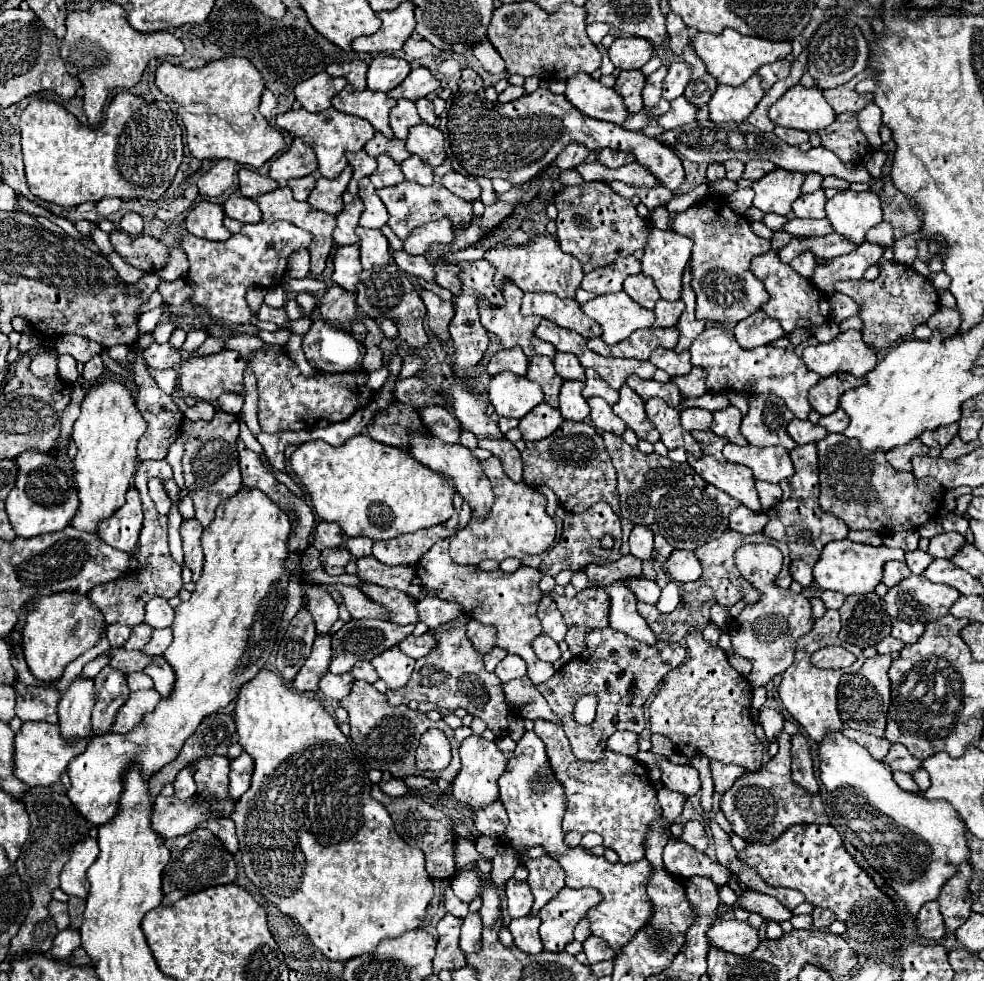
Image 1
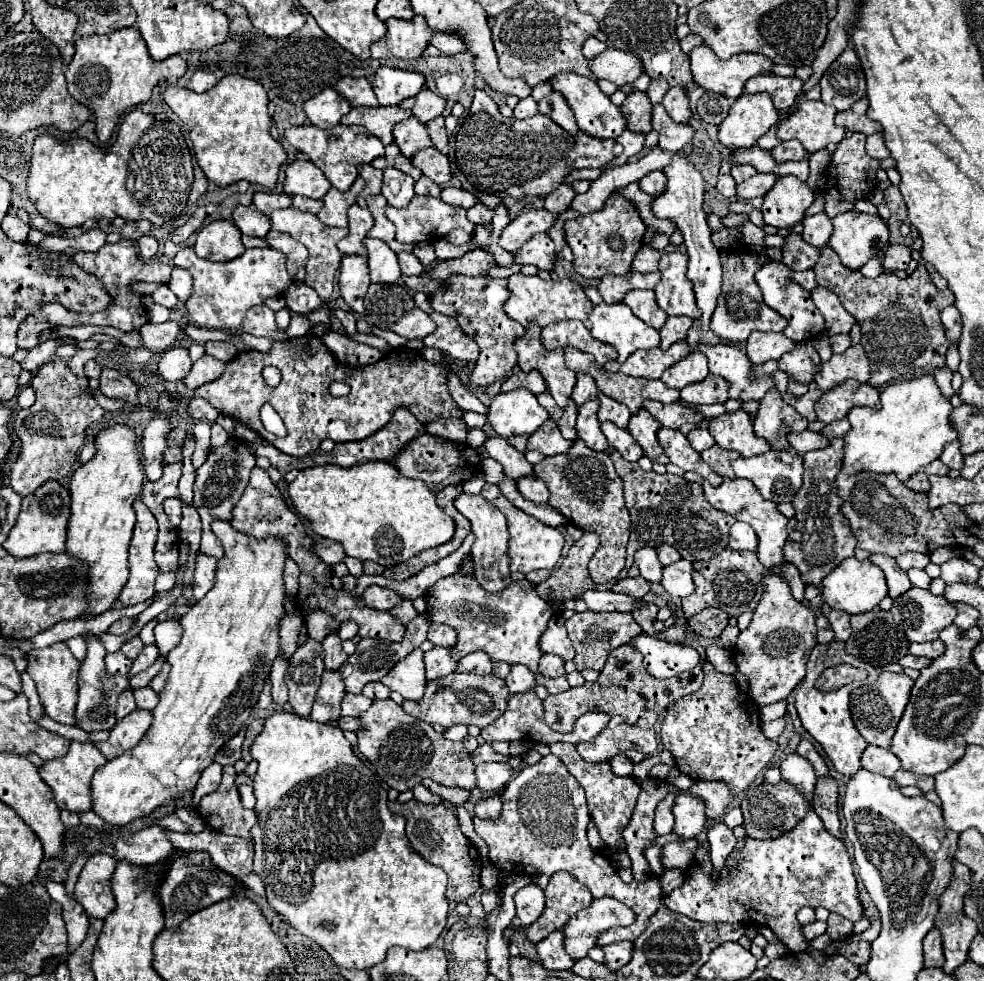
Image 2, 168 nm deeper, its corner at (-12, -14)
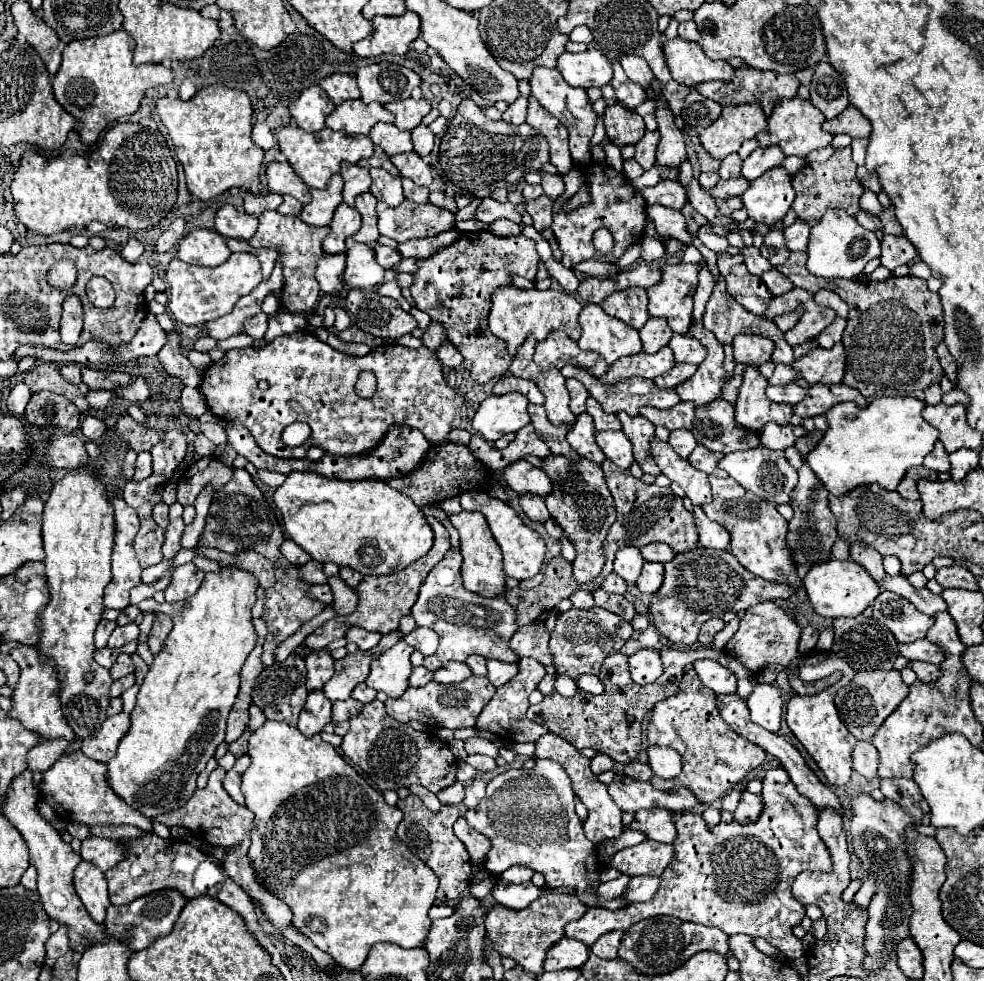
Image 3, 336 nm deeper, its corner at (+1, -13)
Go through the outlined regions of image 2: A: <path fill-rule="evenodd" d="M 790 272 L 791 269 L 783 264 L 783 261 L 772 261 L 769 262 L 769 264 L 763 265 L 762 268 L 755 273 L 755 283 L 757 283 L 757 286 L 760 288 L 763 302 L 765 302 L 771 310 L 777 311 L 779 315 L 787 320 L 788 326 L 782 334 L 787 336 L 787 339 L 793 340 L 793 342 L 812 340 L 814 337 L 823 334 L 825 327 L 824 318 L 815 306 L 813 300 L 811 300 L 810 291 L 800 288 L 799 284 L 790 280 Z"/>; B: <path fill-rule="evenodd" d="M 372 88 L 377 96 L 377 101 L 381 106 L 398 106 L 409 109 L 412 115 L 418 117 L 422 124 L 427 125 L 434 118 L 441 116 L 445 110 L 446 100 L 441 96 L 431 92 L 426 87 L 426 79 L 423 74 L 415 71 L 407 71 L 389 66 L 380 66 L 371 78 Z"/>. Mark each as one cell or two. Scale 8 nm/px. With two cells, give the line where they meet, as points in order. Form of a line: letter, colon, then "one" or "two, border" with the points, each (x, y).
A: one
B: two, border (425, 87), (411, 97), (403, 99), (400, 104)

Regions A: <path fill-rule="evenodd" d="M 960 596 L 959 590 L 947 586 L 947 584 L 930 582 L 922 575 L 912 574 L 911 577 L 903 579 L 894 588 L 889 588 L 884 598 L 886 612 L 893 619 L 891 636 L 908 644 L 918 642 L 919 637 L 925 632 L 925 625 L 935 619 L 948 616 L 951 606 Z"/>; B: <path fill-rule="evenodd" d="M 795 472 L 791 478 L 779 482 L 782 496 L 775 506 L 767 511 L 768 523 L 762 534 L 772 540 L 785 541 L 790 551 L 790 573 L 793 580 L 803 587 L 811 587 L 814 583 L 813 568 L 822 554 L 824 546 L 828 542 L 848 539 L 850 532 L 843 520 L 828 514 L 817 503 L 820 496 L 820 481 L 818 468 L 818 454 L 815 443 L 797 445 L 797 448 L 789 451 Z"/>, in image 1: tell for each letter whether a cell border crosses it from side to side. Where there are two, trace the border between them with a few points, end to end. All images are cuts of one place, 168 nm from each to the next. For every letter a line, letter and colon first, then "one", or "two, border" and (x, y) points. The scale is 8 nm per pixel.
A: two, border (893, 620), (920, 621), (924, 625)
B: one

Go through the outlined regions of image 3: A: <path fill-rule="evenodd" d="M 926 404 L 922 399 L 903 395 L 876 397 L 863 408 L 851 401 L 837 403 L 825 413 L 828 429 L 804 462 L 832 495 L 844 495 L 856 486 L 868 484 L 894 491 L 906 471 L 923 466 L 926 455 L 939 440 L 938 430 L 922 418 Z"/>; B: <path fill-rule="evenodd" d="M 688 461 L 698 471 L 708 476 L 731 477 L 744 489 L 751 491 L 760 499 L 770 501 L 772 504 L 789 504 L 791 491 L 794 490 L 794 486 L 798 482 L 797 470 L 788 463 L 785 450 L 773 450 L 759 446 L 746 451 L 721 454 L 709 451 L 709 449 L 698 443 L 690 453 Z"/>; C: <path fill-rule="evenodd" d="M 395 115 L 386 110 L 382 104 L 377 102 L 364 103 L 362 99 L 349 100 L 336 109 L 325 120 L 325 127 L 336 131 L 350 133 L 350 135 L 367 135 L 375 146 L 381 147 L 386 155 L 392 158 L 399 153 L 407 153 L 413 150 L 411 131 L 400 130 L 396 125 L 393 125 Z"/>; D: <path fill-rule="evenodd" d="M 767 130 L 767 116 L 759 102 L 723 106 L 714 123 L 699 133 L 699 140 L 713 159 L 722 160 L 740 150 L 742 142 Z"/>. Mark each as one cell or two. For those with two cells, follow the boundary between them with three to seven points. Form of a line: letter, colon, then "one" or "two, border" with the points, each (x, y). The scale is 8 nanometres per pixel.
A: one
B: two, border (723, 454), (719, 459), (718, 465), (727, 475)
C: two, border (392, 124), (379, 121), (369, 131), (369, 135)
D: one

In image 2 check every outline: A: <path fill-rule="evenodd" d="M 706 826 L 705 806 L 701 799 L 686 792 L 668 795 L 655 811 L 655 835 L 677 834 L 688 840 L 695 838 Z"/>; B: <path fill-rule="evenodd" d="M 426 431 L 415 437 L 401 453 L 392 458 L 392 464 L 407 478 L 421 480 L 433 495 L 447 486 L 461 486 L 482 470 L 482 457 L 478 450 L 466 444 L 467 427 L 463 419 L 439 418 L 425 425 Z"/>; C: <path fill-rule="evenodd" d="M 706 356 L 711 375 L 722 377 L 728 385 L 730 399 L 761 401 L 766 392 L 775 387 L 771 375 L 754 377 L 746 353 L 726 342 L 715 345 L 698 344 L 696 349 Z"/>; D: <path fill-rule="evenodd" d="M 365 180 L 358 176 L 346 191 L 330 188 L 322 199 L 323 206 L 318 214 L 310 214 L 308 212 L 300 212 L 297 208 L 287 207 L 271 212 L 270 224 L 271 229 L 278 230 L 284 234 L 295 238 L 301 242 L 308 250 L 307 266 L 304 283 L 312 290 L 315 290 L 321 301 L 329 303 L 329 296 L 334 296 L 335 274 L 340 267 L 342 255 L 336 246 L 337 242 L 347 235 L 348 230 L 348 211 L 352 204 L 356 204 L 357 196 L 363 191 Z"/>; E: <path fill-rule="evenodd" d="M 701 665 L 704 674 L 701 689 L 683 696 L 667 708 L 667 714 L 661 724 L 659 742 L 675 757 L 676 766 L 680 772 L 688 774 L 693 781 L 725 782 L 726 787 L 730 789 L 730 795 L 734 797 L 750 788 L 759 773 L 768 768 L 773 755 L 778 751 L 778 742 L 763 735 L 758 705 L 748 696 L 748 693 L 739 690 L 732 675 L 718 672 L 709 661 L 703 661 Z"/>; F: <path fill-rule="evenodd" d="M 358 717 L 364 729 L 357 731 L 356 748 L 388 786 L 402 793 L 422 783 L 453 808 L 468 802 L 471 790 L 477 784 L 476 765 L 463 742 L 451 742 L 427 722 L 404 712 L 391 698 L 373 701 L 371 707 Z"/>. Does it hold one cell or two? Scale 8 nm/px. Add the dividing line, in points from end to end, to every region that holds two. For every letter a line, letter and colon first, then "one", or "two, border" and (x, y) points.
A: two, border (676, 795), (670, 808), (673, 816), (672, 832)
B: two, border (426, 431), (436, 436), (439, 435), (464, 443)
C: one
D: two, border (315, 215), (327, 225), (346, 229)
E: one
F: two, border (422, 782), (425, 778), (429, 778), (445, 786), (462, 787), (470, 791)

